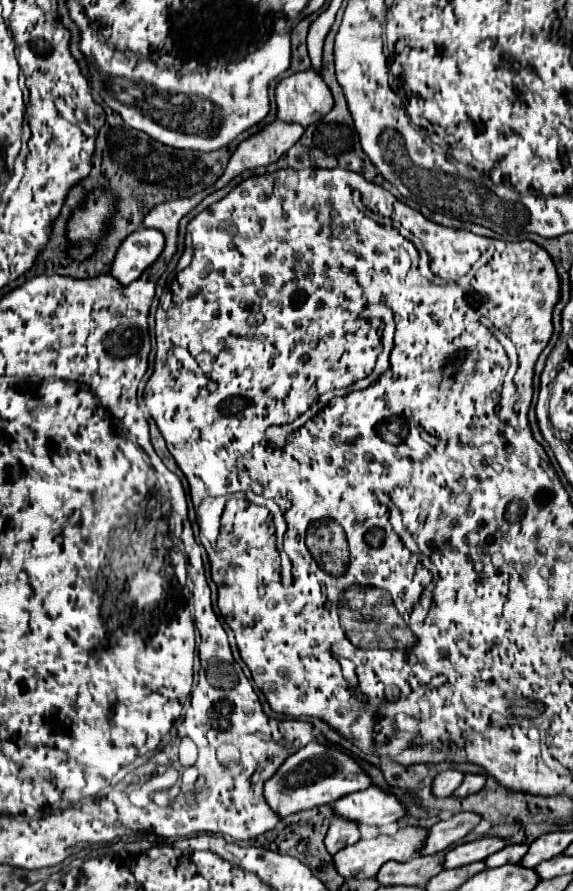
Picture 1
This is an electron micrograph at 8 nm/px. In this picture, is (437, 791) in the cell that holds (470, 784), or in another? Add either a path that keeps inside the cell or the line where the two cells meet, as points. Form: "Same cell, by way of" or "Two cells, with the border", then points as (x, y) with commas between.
Two cells, with the border (452, 796), (452, 793), (460, 786), (460, 783), (462, 783), (462, 779), (464, 779), (465, 774)

